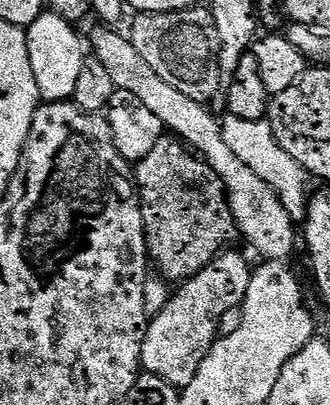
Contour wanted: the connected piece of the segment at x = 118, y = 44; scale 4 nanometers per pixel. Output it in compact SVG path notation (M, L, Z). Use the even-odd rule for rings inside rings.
M97 25L97 30L90 40L91 53L110 72L116 89L134 92L158 120L162 120L165 131L171 132L181 142L187 144L197 155L203 157L208 166L222 180L224 190L228 194L228 207L236 221L236 229L241 239L245 238L264 260L288 260L298 246L298 226L290 212L283 206L283 202L276 190L266 184L265 180L248 168L230 150L223 138L221 119L208 111L209 107L198 100L190 100L190 96L182 96L178 88L166 84L142 56L138 56L138 48L134 48L131 37L119 34L119 29L109 28L107 25Z

